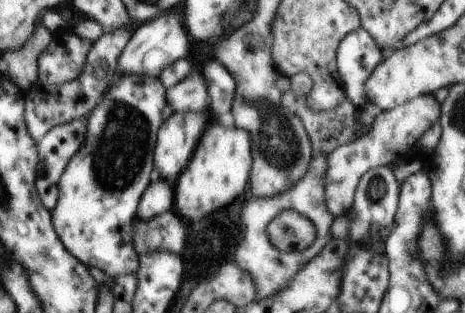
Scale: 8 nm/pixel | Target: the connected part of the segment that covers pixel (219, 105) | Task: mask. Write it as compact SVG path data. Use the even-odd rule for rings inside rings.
M217 59L205 65L203 75L209 85L209 97L211 97L211 109L213 115L225 115L232 111L232 101L236 85L233 76L225 69Z

